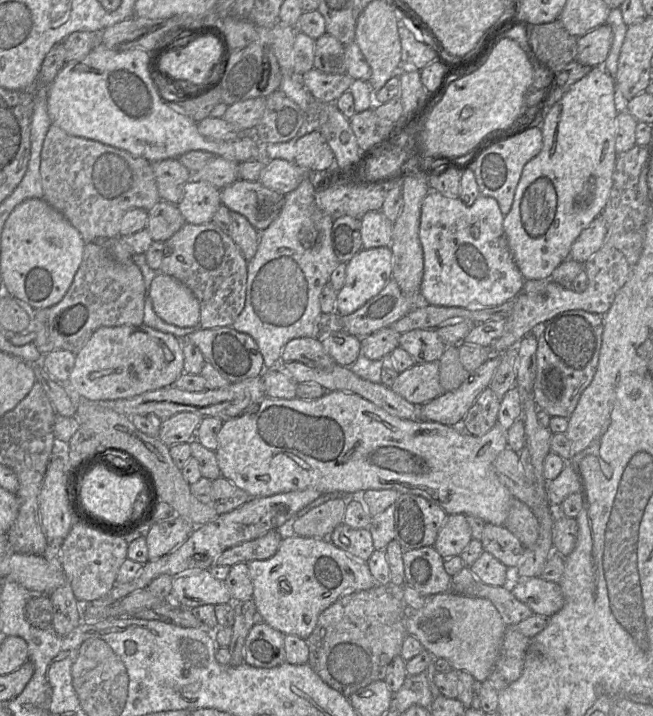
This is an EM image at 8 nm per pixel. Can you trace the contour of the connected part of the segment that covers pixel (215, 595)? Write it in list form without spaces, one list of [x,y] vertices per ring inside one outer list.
[[[190,570],[175,576],[171,601],[187,609],[232,603],[225,582],[215,579],[209,570]]]

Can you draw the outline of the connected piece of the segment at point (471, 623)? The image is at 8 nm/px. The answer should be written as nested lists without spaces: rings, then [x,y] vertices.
[[[448,591],[431,596],[418,610],[405,607],[405,627],[434,658],[446,659],[453,670],[466,671],[482,683],[493,671],[507,625],[488,599]]]

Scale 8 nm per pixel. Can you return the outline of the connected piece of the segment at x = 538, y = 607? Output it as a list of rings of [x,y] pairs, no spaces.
[[[514,576],[509,587],[515,598],[527,605],[533,615],[550,617],[564,605],[559,584],[540,577],[518,580]]]

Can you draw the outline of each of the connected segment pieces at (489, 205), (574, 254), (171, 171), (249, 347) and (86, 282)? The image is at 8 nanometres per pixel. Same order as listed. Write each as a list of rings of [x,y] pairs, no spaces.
[[[429,191],[421,205],[419,239],[423,249],[424,274],[420,287],[420,294],[429,305],[444,307],[461,307],[473,309],[475,306],[498,306],[515,298],[522,290],[524,277],[516,266],[503,228],[504,215],[496,199],[481,194],[471,206],[467,206],[460,198],[450,198],[438,191]]]
[[[602,215],[596,217],[572,244],[570,259],[585,264],[603,245],[607,226]]]
[[[166,159],[150,164],[160,200],[178,205],[183,198],[184,185],[193,178],[192,173],[178,159]]]
[[[232,327],[198,329],[188,335],[187,340],[196,345],[206,362],[211,363],[230,383],[261,376],[265,371],[264,359],[255,340],[248,334],[238,332]]]
[[[89,242],[84,246],[82,262],[73,282],[59,303],[34,310],[28,303],[18,298],[14,300],[31,317],[30,330],[36,333],[34,345],[42,355],[56,350],[77,354],[101,327],[143,325],[145,283],[134,263],[118,263],[102,246]]]

